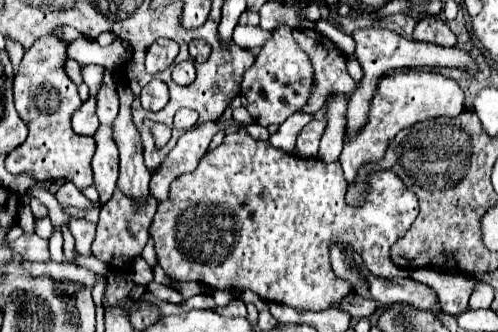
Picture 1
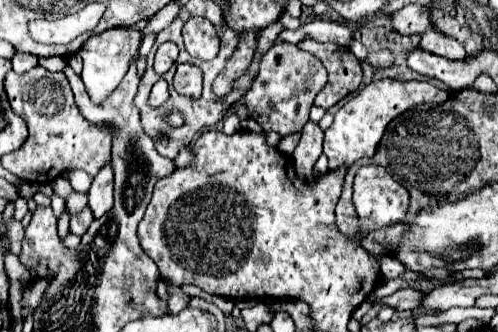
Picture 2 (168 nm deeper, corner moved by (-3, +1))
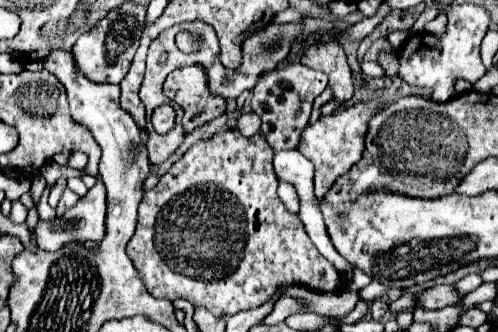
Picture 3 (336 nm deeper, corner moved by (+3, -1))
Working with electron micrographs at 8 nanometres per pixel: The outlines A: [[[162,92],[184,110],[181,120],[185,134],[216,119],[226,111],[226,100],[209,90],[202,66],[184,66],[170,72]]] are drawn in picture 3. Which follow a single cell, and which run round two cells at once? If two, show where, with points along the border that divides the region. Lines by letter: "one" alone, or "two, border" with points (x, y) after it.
A: one

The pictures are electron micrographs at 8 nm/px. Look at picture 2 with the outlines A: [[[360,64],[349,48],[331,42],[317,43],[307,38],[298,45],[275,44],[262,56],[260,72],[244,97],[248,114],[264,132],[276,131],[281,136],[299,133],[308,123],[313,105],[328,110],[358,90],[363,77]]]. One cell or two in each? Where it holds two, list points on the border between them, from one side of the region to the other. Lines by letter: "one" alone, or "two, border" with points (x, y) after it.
A: two, border (296, 45), (310, 52), (326, 70), (327, 82), (315, 95), (315, 103)

